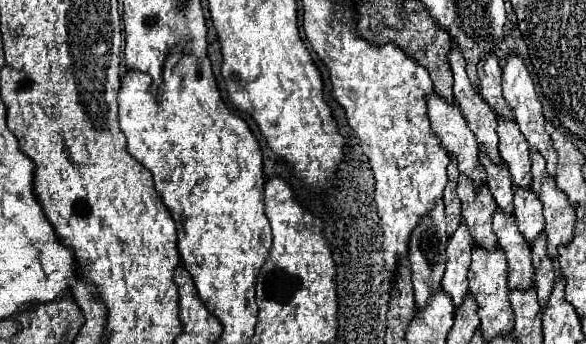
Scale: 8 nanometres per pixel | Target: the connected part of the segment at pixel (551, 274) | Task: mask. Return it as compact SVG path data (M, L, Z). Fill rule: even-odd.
M541 234L537 244L533 244L533 248L531 248L533 266L535 266L535 290L537 290L537 298L539 298L541 308L547 306L549 294L555 284L555 268L553 268L553 262L549 260L545 250L547 250L545 248L545 234Z

